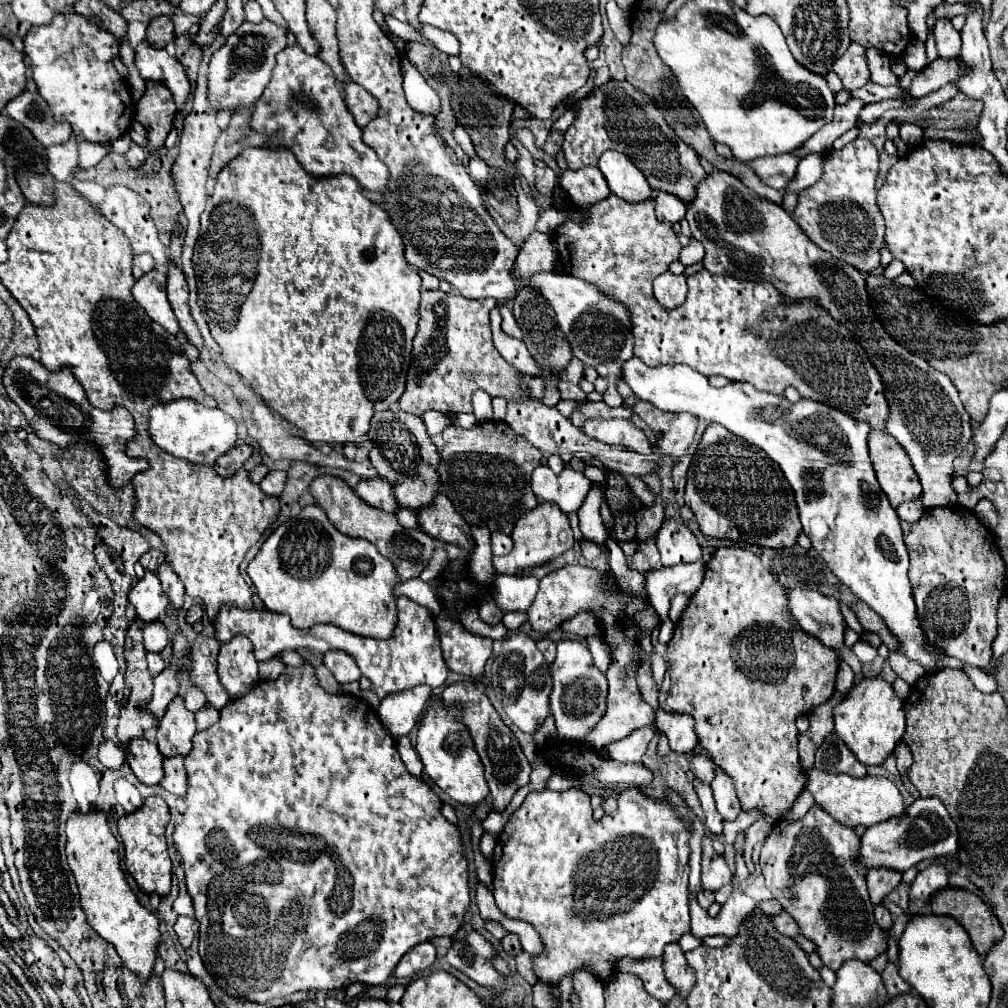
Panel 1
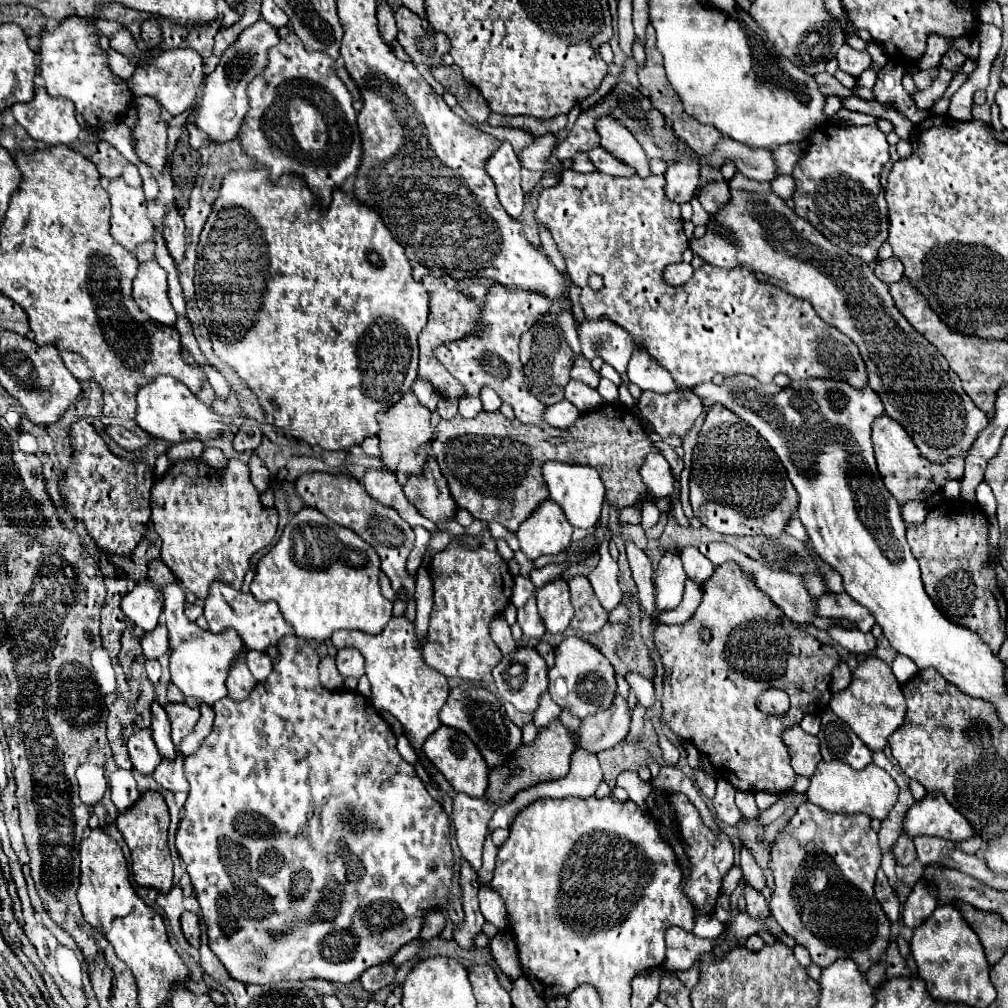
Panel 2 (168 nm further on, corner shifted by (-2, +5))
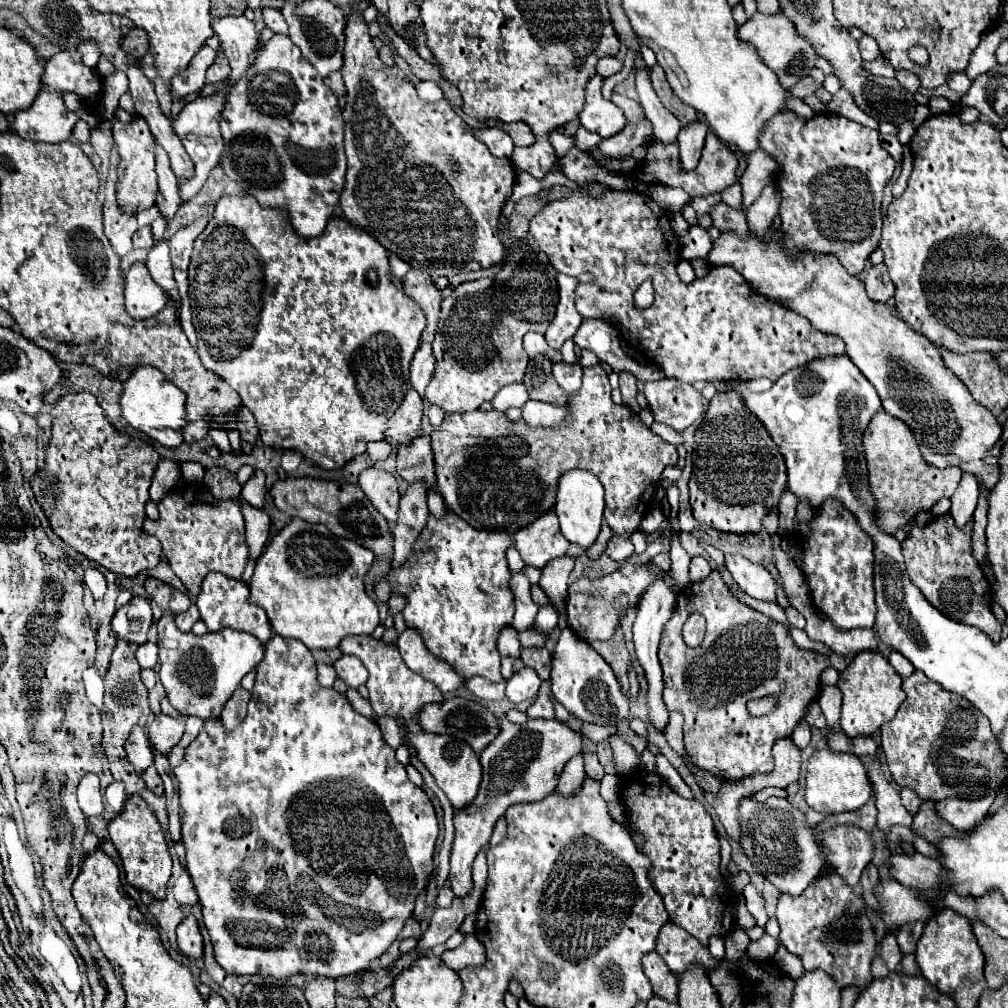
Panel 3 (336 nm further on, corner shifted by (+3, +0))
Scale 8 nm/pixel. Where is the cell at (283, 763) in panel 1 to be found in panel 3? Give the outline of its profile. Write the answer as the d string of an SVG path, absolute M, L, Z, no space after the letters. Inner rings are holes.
M275 634L265 644L265 658L257 666L257 678L245 720L233 732L225 730L221 720L205 722L203 730L191 742L183 762L173 770L173 774L179 782L179 798L183 808L181 834L187 850L187 870L195 882L195 890L203 906L203 920L213 940L215 958L229 974L261 974L287 980L293 974L327 974L329 978L339 978L367 970L371 960L379 958L391 946L405 926L405 920L411 918L415 898L425 888L435 868L433 852L439 826L431 800L407 778L405 766L395 758L395 750L383 742L379 726L355 712L345 696L337 694L333 688L319 686L315 676L315 658L303 642L291 642L291 638L279 638L279 634Z

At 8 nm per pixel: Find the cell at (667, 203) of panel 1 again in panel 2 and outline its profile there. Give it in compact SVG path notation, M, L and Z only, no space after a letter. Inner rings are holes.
M680 161L680 163L672 163L668 165L666 171L666 197L678 205L688 203L698 187L698 177L700 177L700 165L694 161Z

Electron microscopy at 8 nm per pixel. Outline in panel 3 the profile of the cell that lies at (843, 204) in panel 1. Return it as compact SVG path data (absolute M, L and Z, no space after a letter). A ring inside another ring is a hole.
M777 114L767 126L763 126L763 134L759 134L759 148L777 162L775 182L781 192L779 216L787 256L795 258L803 252L831 254L849 274L863 272L869 254L877 250L881 240L881 198L883 188L895 170L895 160L879 142L879 132L835 114L815 114L811 118Z

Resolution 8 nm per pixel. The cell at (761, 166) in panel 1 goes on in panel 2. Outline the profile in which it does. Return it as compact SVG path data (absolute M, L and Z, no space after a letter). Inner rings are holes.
M724 137L720 145L716 145L716 149L706 157L706 161L720 169L724 159L732 159L738 171L754 181L772 181L772 177L778 175L770 149L750 149L734 139Z

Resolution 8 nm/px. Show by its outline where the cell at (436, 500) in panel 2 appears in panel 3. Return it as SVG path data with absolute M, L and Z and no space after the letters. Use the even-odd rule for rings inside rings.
M417 436L409 446L397 446L397 472L407 482L423 480L431 490L437 490L429 436Z

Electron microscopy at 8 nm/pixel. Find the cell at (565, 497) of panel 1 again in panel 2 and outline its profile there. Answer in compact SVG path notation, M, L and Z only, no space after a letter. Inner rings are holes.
M546 461L542 467L542 477L544 477L544 483L548 485L550 499L556 501L564 509L568 521L574 527L592 529L596 525L596 521L600 519L600 507L602 507L602 499L604 499L604 485L600 481L600 475L596 469L592 469L588 465Z

